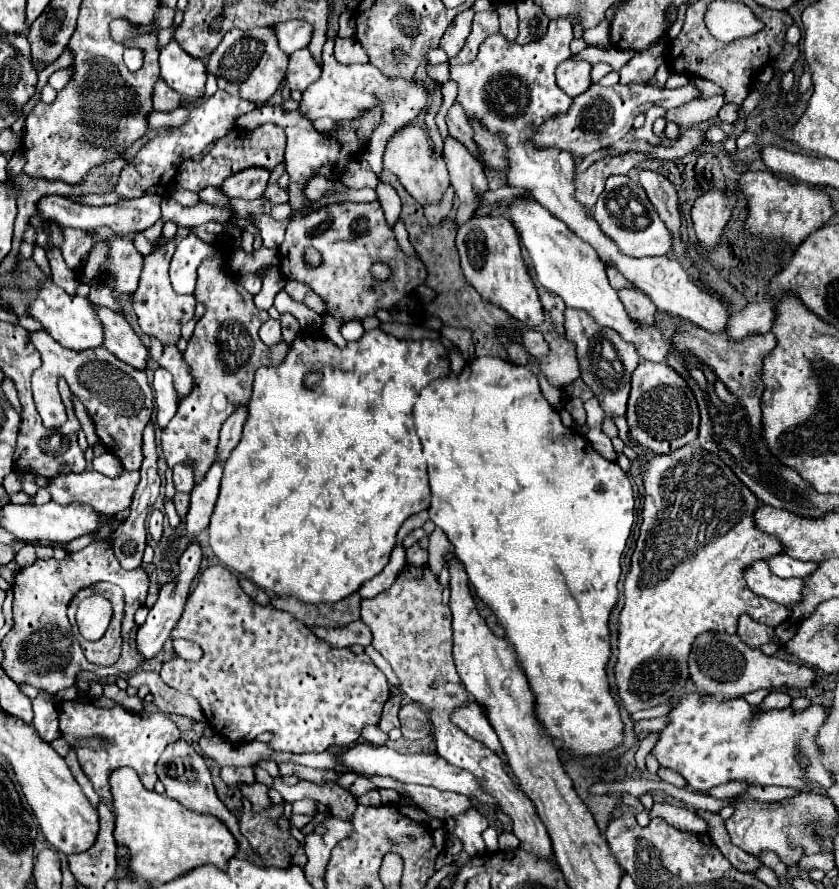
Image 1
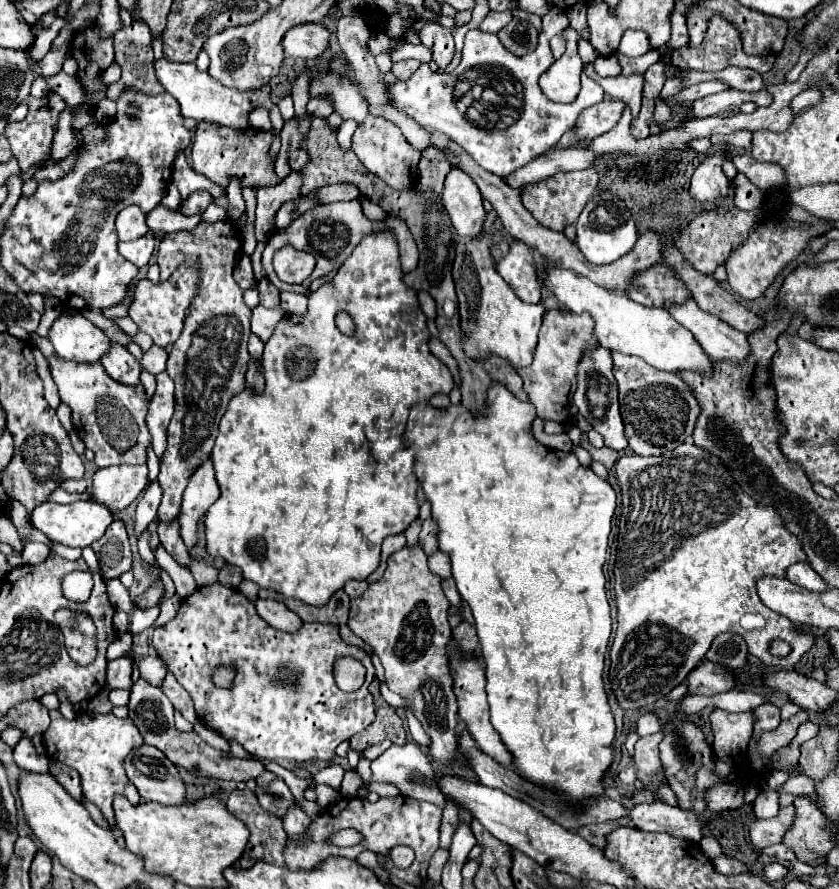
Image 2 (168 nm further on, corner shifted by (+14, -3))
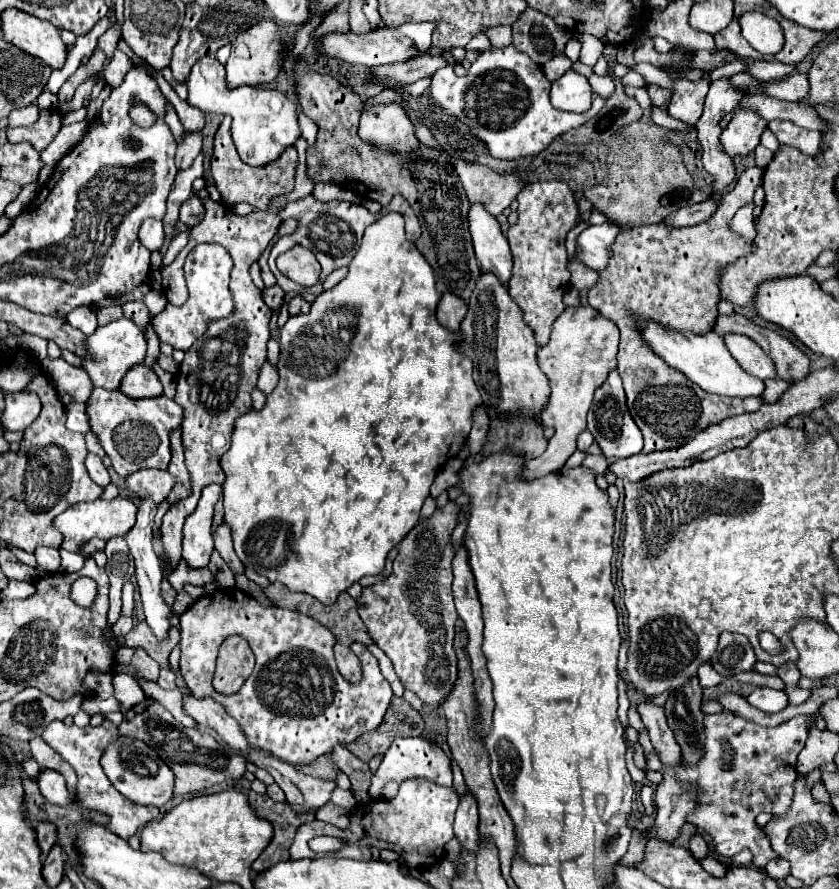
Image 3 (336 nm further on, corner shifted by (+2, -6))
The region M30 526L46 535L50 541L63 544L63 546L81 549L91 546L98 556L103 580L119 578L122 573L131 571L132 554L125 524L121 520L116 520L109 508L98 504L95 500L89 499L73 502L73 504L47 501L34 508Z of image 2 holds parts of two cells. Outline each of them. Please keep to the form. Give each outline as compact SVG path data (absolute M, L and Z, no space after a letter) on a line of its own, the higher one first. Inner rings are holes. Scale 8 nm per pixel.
M95 500L73 502L73 504L59 504L47 501L34 508L31 513L31 523L37 532L43 533L50 541L63 546L80 547L91 546L95 540L102 538L108 526L115 520L111 510L98 504Z
M113 520L102 538L95 540L91 548L98 556L103 580L119 578L122 573L131 571L129 535L121 520Z

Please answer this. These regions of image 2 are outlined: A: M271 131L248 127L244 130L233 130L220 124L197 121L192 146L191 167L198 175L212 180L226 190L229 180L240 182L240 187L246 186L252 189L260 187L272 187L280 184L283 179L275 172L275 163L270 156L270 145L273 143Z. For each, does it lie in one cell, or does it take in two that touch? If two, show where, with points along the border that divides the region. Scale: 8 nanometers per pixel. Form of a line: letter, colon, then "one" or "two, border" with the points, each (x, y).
A: one

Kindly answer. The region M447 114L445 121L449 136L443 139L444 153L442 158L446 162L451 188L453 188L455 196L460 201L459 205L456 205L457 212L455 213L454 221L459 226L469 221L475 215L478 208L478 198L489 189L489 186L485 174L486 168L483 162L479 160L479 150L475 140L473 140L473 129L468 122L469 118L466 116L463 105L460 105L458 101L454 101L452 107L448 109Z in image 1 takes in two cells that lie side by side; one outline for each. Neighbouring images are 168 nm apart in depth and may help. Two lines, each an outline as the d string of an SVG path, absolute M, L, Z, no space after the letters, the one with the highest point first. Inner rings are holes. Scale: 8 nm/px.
M454 101L452 107L448 109L447 114L445 121L449 136L461 141L461 144L466 145L473 156L479 158L479 150L475 140L473 140L473 129L468 122L469 118L466 116L463 105L460 105L458 101Z
M451 136L444 139L442 158L446 162L451 188L460 201L456 205L455 224L463 225L475 215L478 198L489 189L483 162L466 145Z

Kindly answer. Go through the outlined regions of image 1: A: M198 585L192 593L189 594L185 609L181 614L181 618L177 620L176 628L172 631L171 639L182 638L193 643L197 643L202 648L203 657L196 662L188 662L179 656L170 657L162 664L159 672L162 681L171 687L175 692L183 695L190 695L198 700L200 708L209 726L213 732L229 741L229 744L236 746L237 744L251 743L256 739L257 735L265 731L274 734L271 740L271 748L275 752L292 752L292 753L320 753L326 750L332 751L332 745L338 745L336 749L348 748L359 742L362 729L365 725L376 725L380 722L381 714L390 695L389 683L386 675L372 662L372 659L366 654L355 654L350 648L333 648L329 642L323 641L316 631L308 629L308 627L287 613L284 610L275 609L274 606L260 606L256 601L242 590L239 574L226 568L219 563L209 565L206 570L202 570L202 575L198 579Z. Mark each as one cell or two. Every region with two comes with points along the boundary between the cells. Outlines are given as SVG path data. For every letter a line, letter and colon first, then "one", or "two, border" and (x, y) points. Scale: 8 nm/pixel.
A: one

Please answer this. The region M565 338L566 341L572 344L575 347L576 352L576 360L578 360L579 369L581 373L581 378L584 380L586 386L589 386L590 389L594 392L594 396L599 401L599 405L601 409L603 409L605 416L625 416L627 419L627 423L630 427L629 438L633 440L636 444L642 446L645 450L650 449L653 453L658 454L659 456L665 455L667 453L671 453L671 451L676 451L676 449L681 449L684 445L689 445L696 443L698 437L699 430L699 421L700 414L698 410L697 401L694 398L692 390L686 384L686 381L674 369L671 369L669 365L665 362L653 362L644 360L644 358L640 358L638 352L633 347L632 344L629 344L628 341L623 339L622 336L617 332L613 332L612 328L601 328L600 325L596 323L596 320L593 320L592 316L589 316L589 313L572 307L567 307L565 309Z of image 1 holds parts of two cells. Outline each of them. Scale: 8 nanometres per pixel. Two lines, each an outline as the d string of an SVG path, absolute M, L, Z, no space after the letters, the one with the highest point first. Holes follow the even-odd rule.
M572 307L565 309L565 338L575 347L581 378L594 392L605 416L625 416L631 391L631 375L641 358L638 352L612 328L601 328L589 313Z
M641 358L631 375L625 417L630 427L629 438L659 456L696 443L698 437L700 414L697 401L686 381L665 362Z

